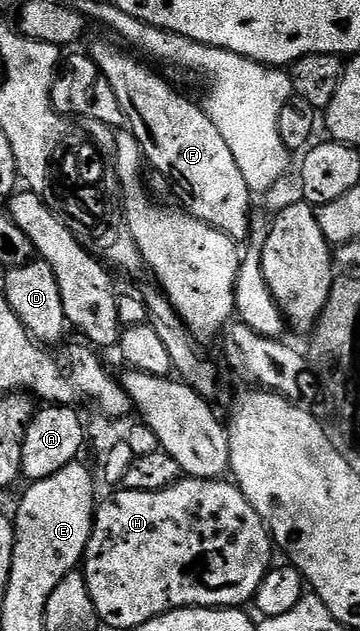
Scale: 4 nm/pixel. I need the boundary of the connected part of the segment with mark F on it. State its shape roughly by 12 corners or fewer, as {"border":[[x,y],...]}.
{"border":[[110,42],[88,50],[181,205],[235,240],[250,198],[197,101]]}

